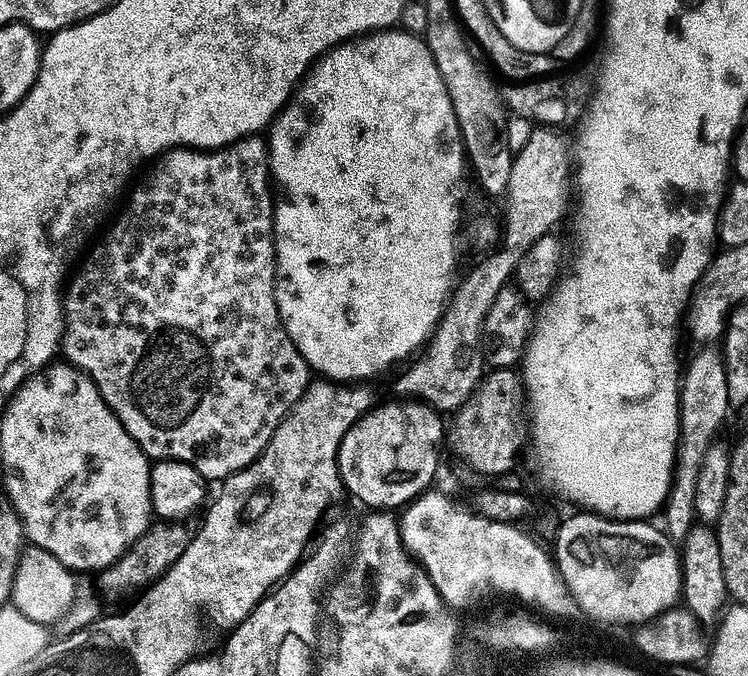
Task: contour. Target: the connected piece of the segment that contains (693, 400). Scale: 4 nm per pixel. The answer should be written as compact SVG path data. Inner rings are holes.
M714 346L703 347L685 371L680 394L680 448L677 452L676 472L684 472L684 464L696 464L700 476L707 451L717 437L716 432L728 418L732 403L729 398L728 368L723 353Z

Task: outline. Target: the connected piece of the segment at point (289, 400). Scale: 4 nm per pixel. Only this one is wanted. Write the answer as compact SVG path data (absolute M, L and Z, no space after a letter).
M250 136L214 152L181 148L165 152L155 161L154 167L156 169L137 188L135 185L131 189L120 221L109 230L108 237L85 262L84 269L77 276L75 273L67 285L62 356L73 368L79 368L96 383L106 406L114 410L118 422L126 426L130 438L138 442L149 461L177 460L194 466L205 481L223 482L228 476L249 467L263 454L279 424L291 414L310 385L309 366L294 346L290 334L286 334L276 301L276 210L270 144L260 136Z

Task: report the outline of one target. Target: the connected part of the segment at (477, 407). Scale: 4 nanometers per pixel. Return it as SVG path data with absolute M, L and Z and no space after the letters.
M492 370L480 381L478 390L451 417L446 444L459 463L489 478L504 476L526 448L526 428L522 423L522 376L516 370Z

